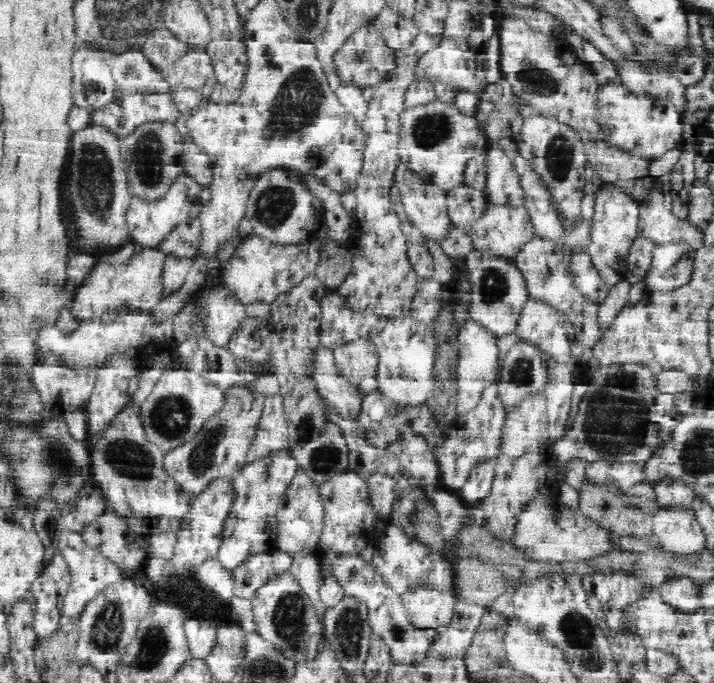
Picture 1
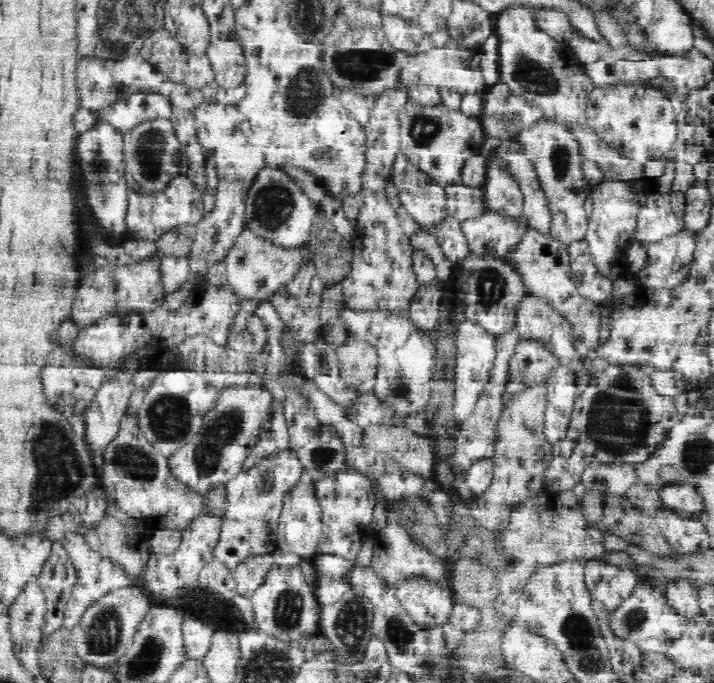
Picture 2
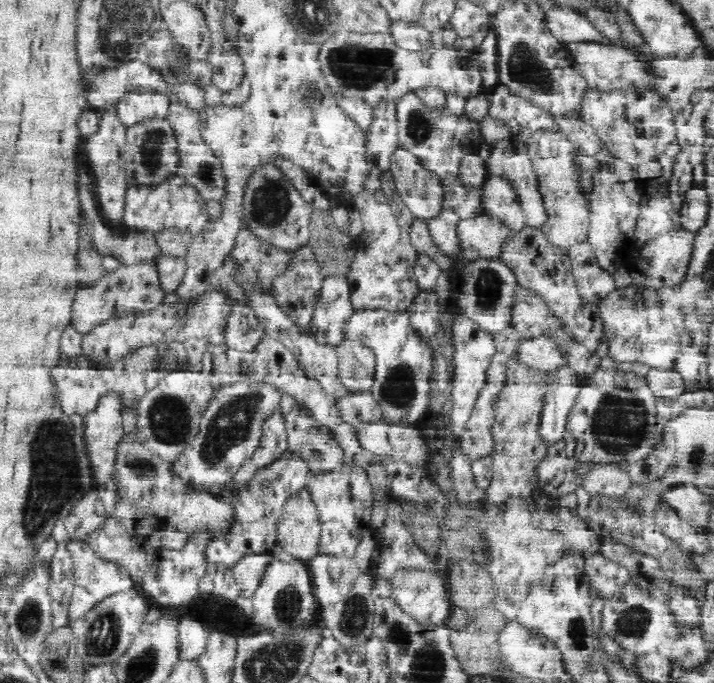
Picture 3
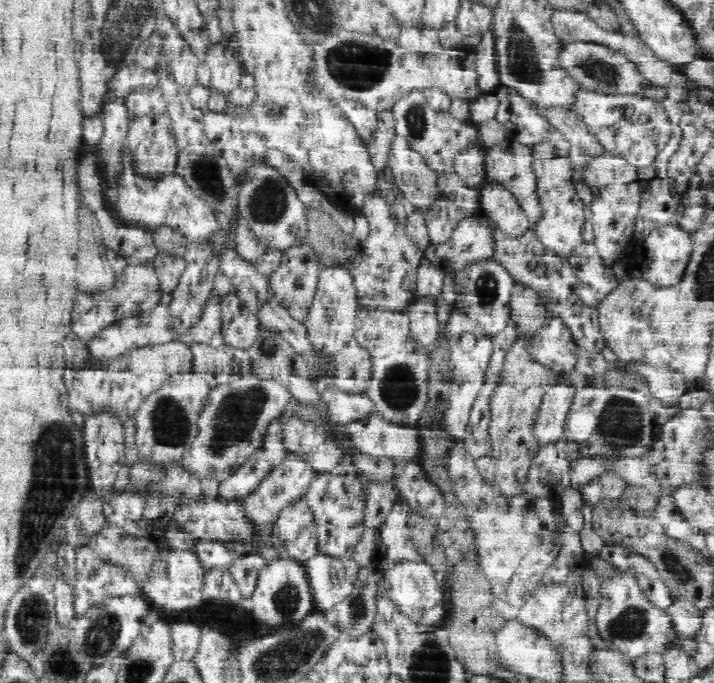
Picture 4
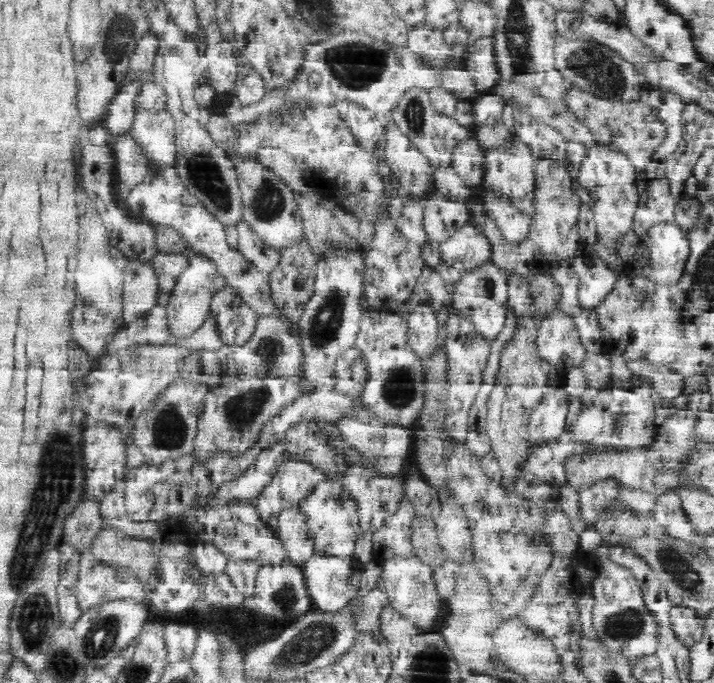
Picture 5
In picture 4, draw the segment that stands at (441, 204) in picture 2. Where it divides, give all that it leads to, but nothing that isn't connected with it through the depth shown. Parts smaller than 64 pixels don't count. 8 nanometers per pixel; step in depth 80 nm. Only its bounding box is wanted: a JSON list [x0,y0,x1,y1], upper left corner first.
[388,136,441,212]

